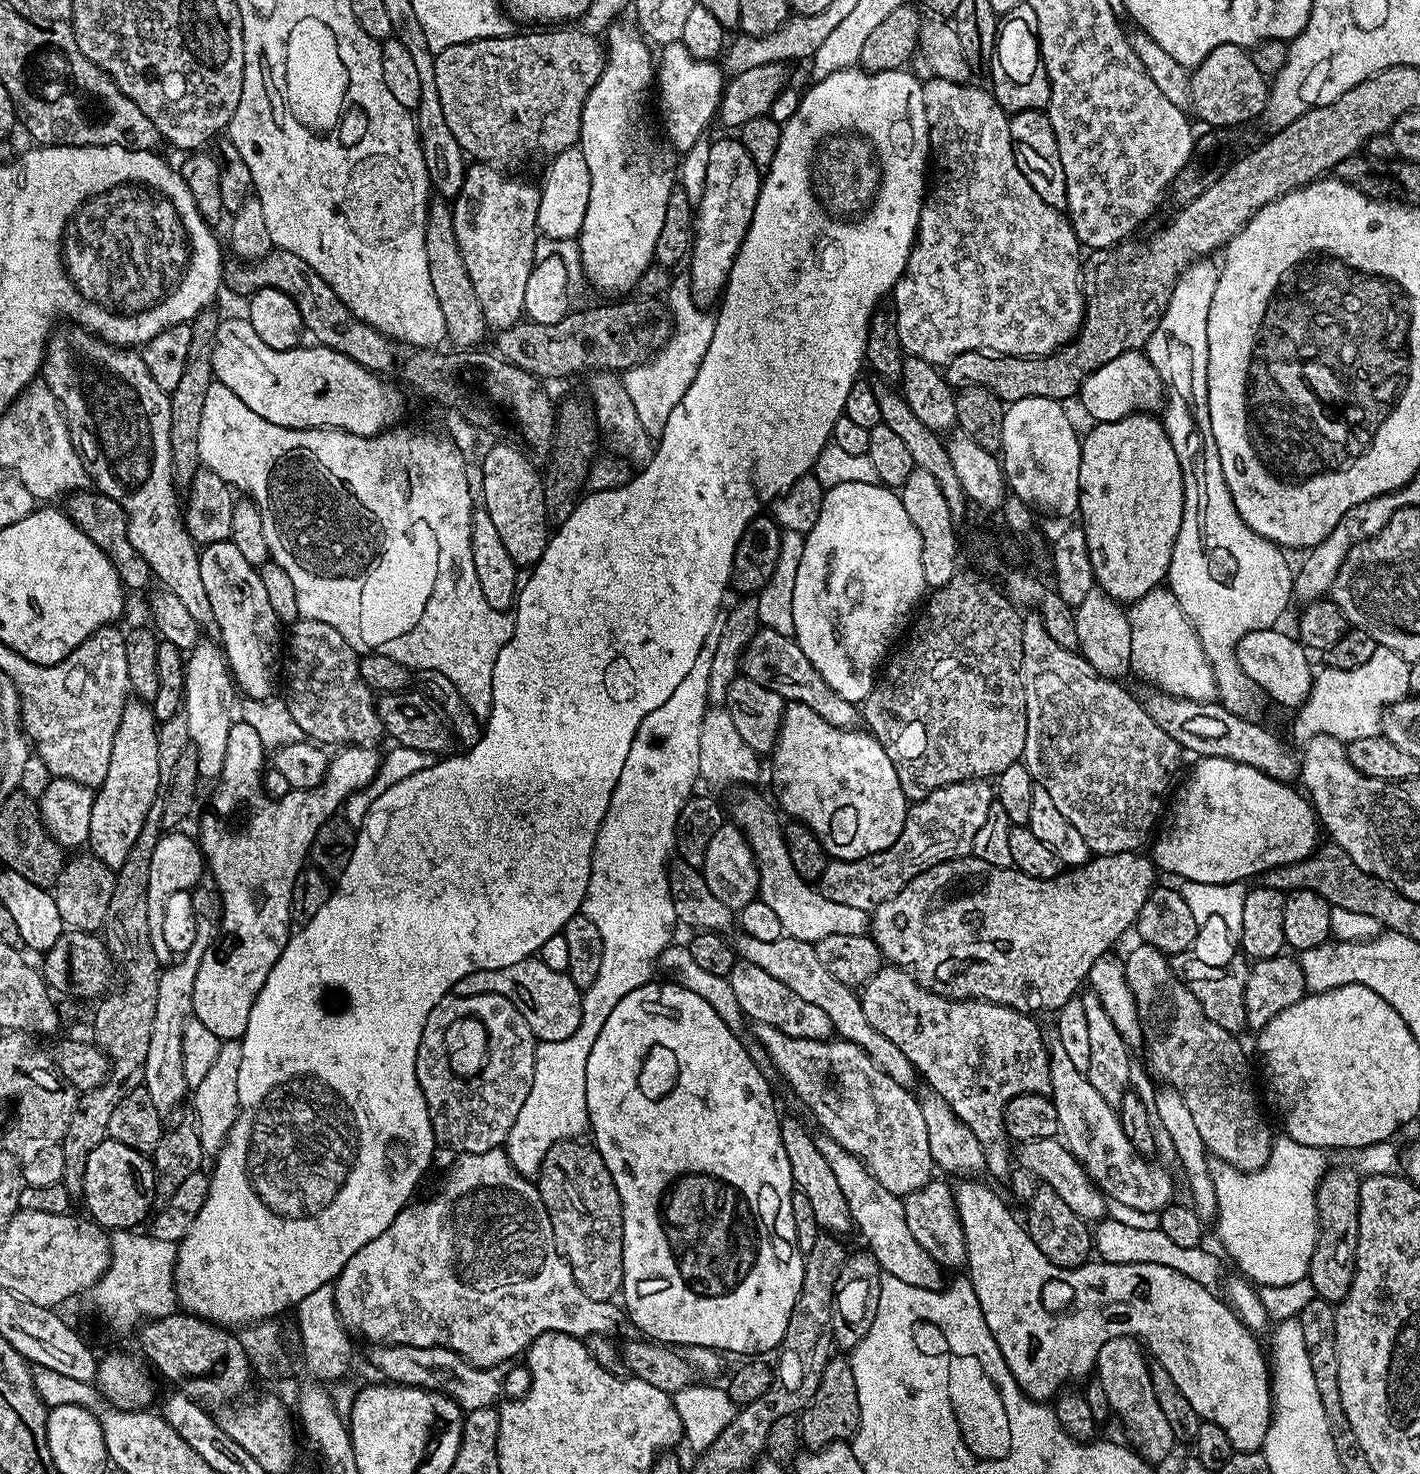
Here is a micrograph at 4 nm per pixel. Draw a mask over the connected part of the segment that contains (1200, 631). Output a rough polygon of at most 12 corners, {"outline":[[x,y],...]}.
{"outline":[[1180,273],[1146,355],[1184,479],[1166,587],[1219,703],[1248,718],[1246,634],[1294,596],[1285,549],[1242,522],[1210,430],[1220,277]]}

